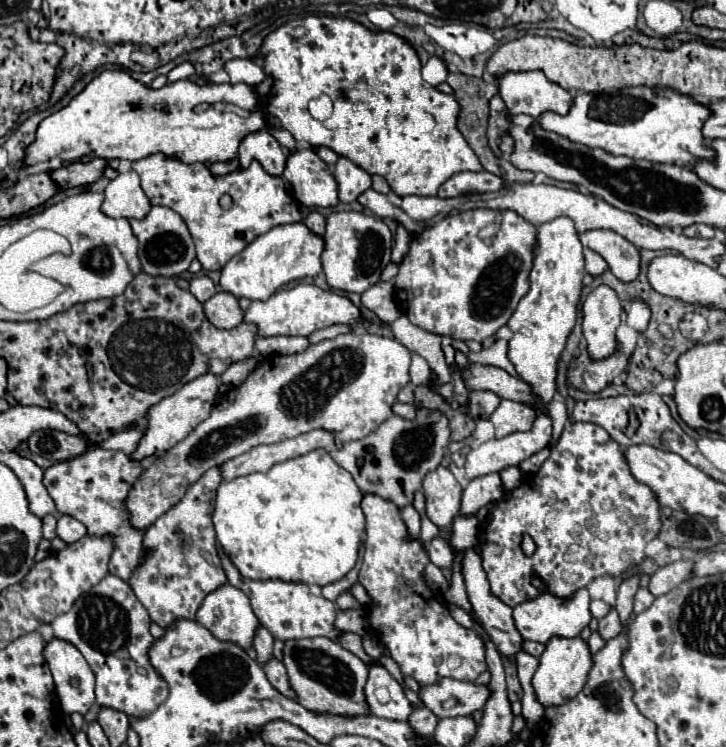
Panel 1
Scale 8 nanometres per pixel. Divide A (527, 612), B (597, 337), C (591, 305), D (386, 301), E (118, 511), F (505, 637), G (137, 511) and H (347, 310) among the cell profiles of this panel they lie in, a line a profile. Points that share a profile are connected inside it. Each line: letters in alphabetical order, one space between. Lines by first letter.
A
B C
D
E
F
G
H

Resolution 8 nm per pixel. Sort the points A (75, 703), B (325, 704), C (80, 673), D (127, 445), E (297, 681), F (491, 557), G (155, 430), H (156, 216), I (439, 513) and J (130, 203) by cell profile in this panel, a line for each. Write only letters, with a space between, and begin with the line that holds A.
A C
B E
D
F
G
H
I
J

